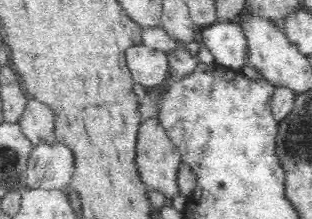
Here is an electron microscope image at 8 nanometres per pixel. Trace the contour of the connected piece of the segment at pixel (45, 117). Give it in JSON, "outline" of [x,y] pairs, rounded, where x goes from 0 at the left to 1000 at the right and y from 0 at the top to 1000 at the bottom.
{"outline":[[[99,447],[58,553],[87,635],[112,667],[173,635],[176,530],[163,498]]]}

